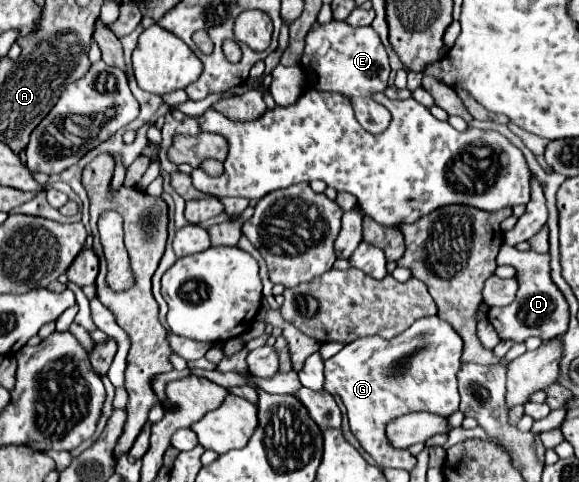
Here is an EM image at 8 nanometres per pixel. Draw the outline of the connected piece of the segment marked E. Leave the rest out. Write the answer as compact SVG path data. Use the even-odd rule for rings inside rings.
M331 21L317 29L311 29L305 37L305 49L301 57L307 83L319 91L337 91L351 99L357 121L369 133L381 133L391 121L391 113L371 99L371 93L385 91L389 79L387 51L373 27L351 27L341 21Z

